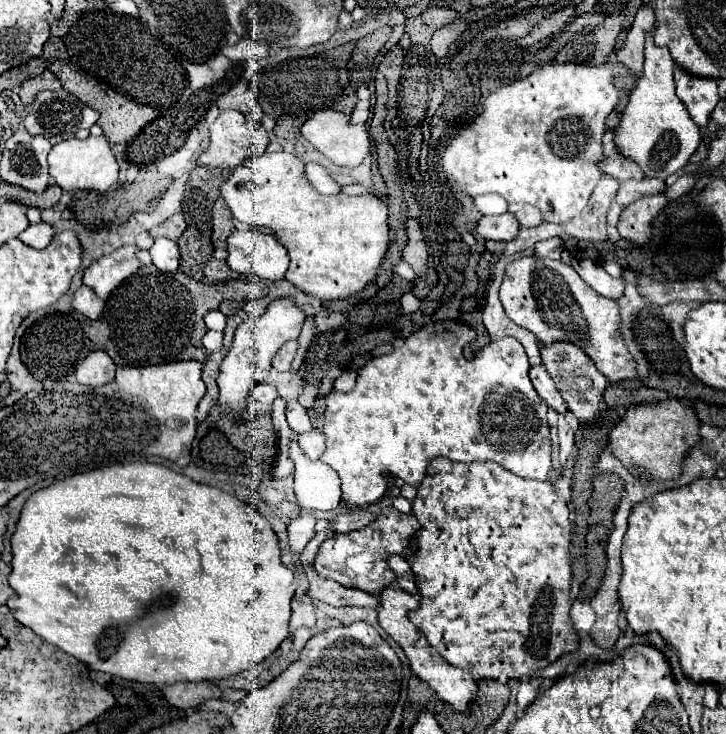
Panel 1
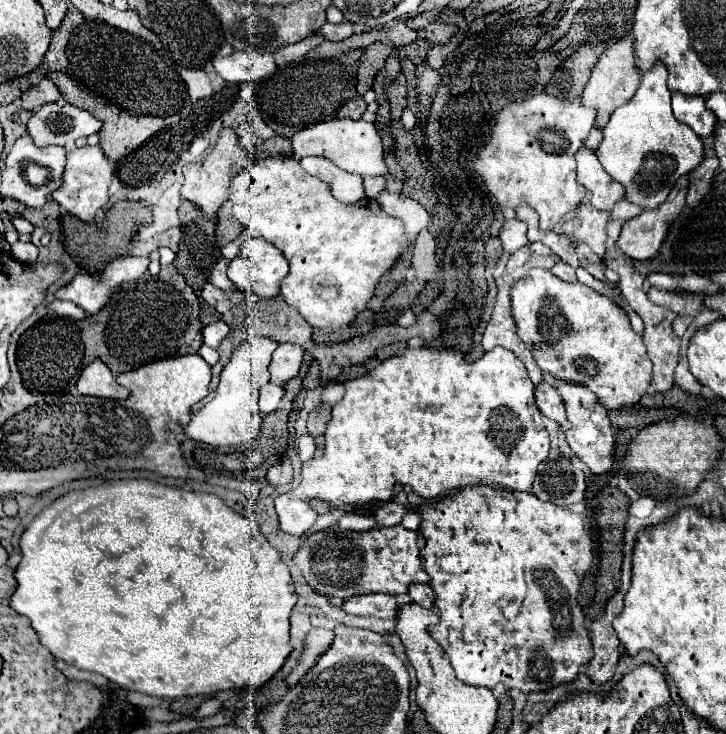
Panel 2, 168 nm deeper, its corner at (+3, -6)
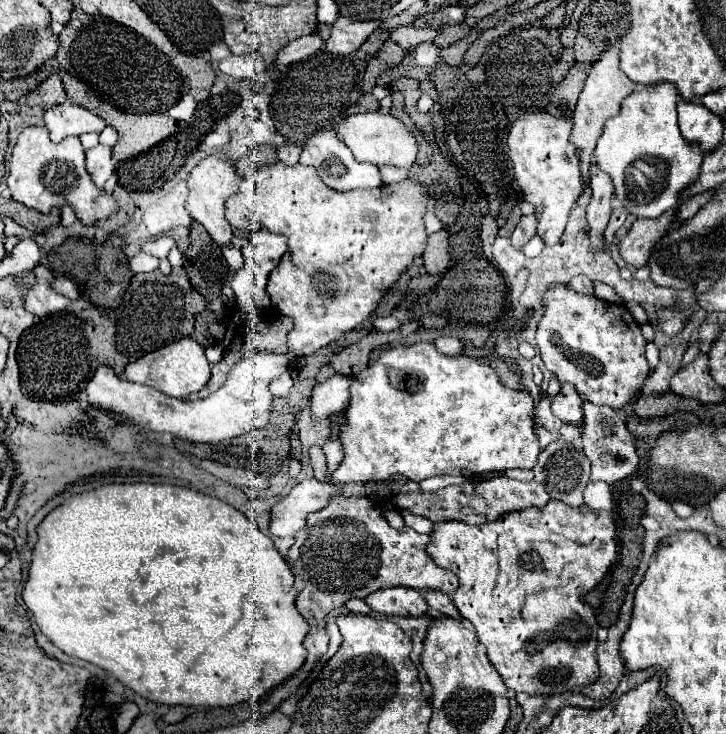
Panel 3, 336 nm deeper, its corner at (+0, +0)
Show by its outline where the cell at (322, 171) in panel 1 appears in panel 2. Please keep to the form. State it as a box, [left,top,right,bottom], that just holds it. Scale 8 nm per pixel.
[300,156,364,204]

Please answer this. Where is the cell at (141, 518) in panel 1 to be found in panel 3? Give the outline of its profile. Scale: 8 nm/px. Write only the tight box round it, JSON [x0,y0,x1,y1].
[23,484,309,708]

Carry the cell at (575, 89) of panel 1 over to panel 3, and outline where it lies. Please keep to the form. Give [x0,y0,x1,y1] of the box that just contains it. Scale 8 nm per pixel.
[507,112,581,246]

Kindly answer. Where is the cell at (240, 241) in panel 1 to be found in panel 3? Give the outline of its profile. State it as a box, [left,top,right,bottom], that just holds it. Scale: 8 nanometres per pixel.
[231,228,287,314]

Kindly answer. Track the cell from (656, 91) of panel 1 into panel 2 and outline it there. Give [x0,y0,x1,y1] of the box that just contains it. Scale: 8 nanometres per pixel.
[596,62,704,208]

